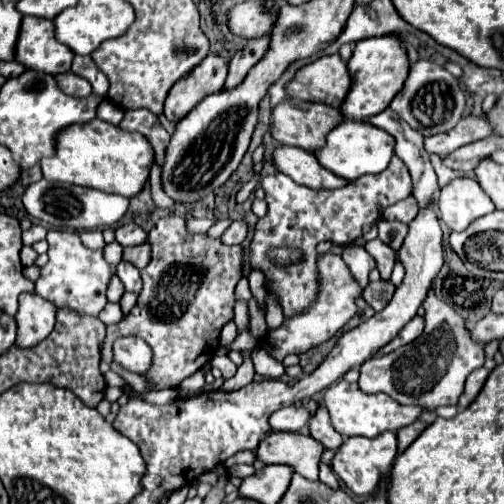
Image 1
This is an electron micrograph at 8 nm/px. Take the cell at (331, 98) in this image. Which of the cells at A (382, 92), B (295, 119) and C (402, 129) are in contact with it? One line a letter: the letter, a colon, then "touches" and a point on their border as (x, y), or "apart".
A: touches (350, 84)
B: touches (301, 100)
C: apart

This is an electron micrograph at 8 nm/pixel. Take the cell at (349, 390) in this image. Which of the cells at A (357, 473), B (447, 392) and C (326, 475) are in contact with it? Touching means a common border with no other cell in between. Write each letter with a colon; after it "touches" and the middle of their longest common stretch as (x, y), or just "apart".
A: touches (370, 437)
B: touches (389, 396)
C: apart

